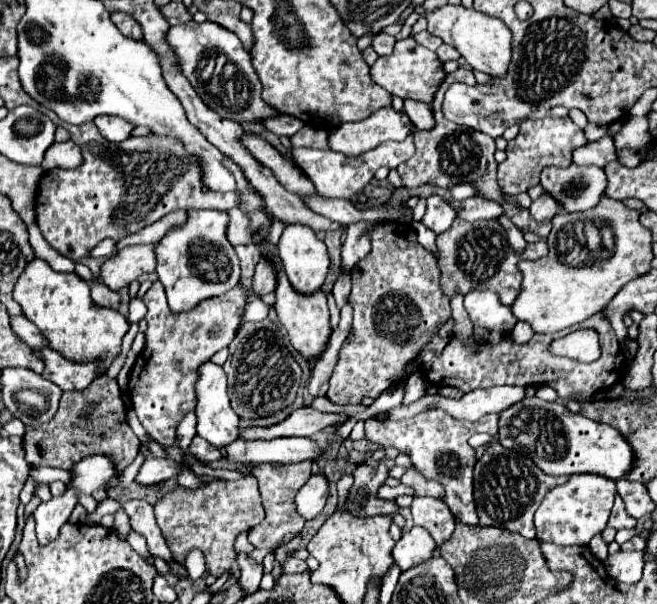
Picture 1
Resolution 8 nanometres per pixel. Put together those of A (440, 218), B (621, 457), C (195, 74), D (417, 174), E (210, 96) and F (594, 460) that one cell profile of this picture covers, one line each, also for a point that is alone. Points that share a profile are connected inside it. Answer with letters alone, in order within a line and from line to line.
A
B F
C E
D

